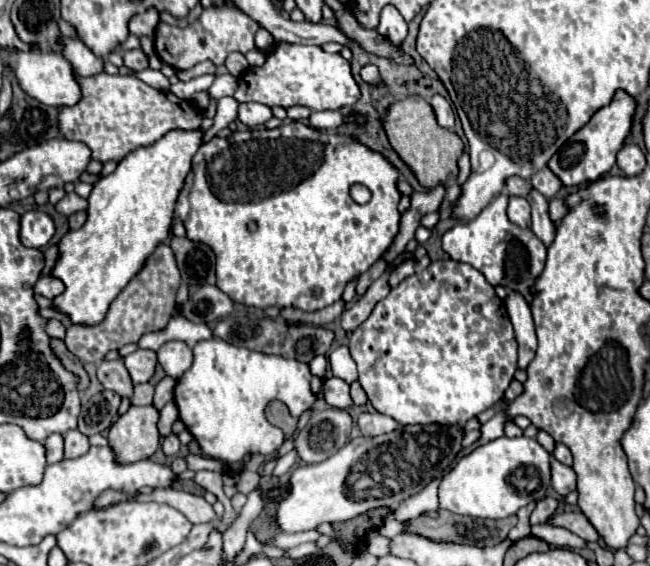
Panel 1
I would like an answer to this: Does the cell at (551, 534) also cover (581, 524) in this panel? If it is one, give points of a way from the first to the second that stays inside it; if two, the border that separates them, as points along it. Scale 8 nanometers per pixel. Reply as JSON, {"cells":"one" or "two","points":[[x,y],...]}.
{"cells":"two","points":[[550,522],[554,526],[562,526],[562,528],[567,528],[568,530],[570,530],[570,532],[573,532],[574,534],[581,536],[587,542]]}

